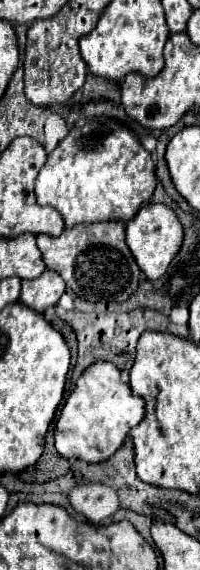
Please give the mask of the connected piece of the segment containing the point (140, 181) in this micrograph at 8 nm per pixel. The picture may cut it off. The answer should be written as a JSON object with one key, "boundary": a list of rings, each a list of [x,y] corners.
{"boundary":[[[94,118],[80,128],[72,128],[68,136],[48,154],[48,160],[36,178],[36,202],[40,206],[56,208],[62,214],[66,228],[104,220],[130,222],[142,208],[142,204],[146,204],[152,198],[154,188],[156,188],[154,164],[150,152],[144,150],[140,140],[130,130],[118,124],[110,124],[110,120],[106,118]]]}

